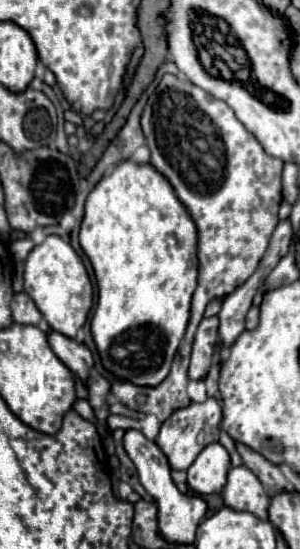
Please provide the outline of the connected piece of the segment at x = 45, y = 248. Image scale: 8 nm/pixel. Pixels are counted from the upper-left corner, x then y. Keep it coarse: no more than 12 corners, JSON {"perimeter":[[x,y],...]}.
{"perimeter":[[47,236],[25,292],[51,330],[75,338],[93,306],[77,252]]}

